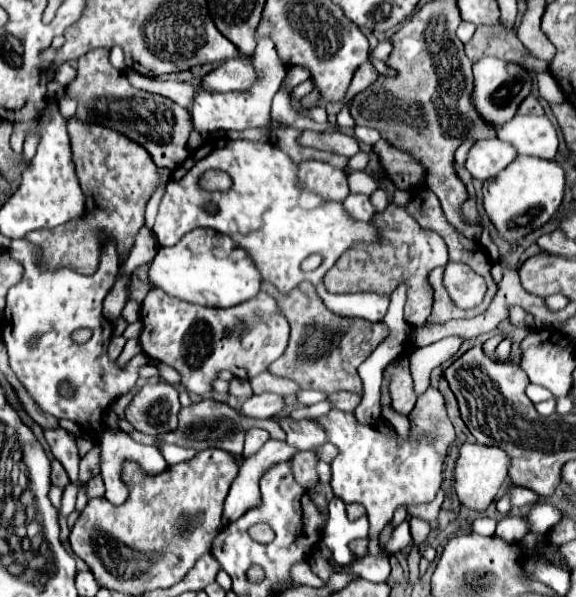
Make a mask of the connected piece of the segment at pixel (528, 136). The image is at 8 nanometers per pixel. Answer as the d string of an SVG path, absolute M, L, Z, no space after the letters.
M515 115L497 129L497 137L511 143L519 155L541 159L555 159L557 155L557 133L545 115Z

